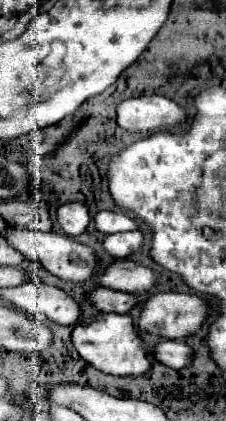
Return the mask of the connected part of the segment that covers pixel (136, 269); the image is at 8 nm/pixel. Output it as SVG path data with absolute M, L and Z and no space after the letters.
M122 258L110 264L102 274L94 276L94 284L118 292L136 294L136 292L148 292L154 284L154 278L156 274L150 268Z

